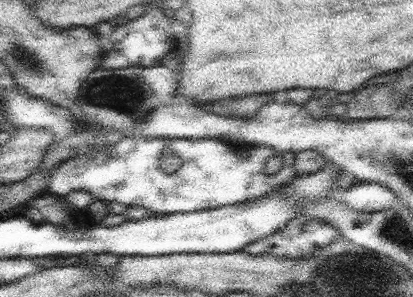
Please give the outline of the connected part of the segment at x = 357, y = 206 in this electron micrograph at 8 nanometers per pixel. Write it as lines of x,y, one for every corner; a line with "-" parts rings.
362,181
340,197
351,210
374,213
389,208
397,196
384,184

